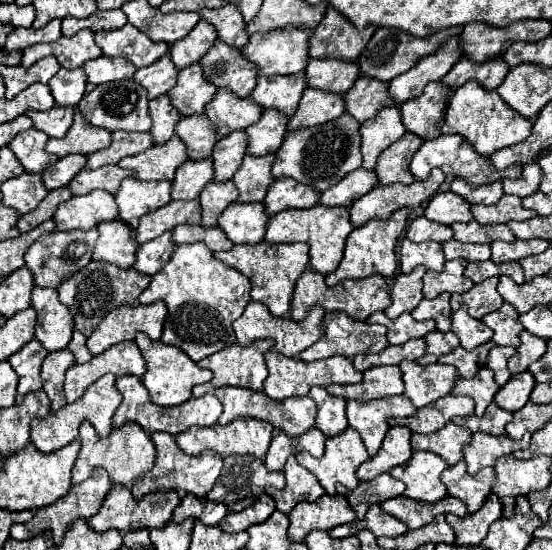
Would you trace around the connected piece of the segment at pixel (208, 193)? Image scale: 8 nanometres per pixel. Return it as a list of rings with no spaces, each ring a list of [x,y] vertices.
[[[232,181],[226,183],[208,183],[200,193],[200,209],[202,209],[202,227],[214,227],[222,211],[236,201],[238,193]]]

